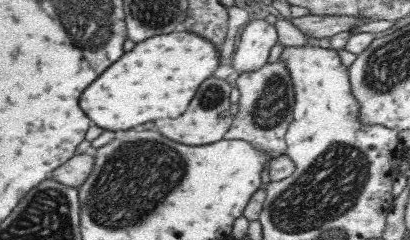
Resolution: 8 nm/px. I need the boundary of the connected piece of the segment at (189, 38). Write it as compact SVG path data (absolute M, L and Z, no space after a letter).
M176 29L136 43L112 63L78 99L78 107L108 131L124 131L160 117L178 117L194 97L196 87L219 65L219 50L195 33Z

